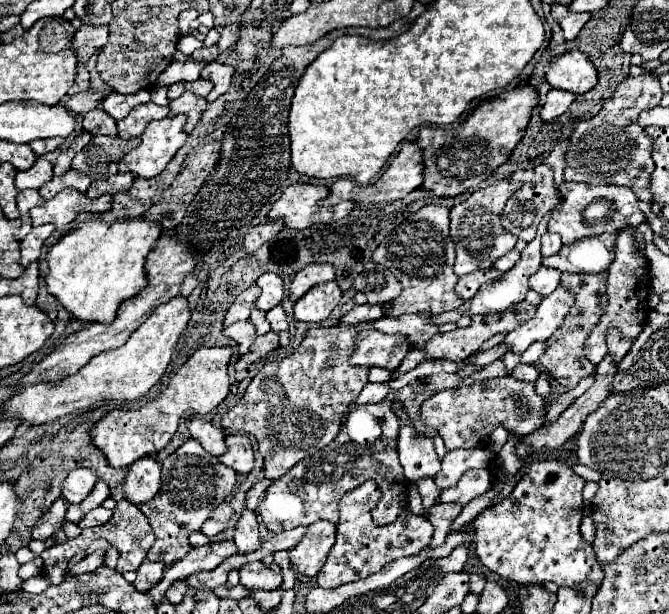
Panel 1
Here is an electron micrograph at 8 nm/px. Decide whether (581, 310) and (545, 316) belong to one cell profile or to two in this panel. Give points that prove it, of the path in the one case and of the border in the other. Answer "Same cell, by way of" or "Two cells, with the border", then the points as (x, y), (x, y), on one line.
Two cells, with the border (546, 342), (556, 332), (556, 329), (562, 326), (564, 317), (573, 305), (573, 295), (571, 292), (566, 291), (565, 287), (559, 286)

